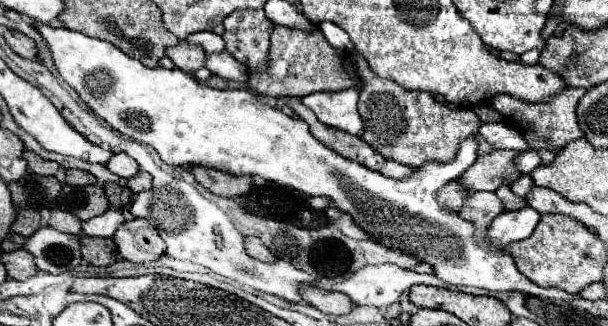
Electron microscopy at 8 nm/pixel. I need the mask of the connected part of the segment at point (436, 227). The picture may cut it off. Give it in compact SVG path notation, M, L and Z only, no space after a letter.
M35 21L35 29L47 43L53 63L59 71L59 75L79 93L81 101L87 103L87 107L93 109L101 119L105 119L113 129L117 129L121 135L151 145L159 157L169 165L207 165L215 169L223 169L231 175L259 175L270 183L283 185L295 191L301 191L305 195L321 195L331 199L331 203L353 217L353 221L365 229L377 243L399 249L405 255L415 257L417 261L429 263L433 267L433 273L445 281L447 285L471 285L471 287L483 287L489 291L521 291L527 295L535 295L545 300L574 300L580 299L579 295L569 294L557 288L544 288L531 283L525 275L519 273L519 269L513 263L513 257L507 253L507 245L527 239L533 229L539 223L539 213L531 207L519 209L519 211L503 211L499 213L491 227L485 233L485 239L477 243L475 239L475 227L459 217L459 213L449 211L445 205L437 201L437 191L449 183L451 179L459 179L477 159L477 145L475 139L469 137L461 143L459 153L455 161L451 163L425 163L423 167L415 169L415 173L407 179L389 179L381 175L379 171L371 171L365 165L351 163L349 159L335 153L331 147L315 139L309 131L309 125L303 119L293 119L285 115L281 109L275 109L271 105L261 103L253 93L243 89L211 89L207 85L201 85L193 75L181 71L181 69L163 69L155 67L149 69L141 61L131 59L123 55L117 47L113 47L107 41L93 39L89 35L83 35L79 31L69 31L65 27L55 29L51 25Z

